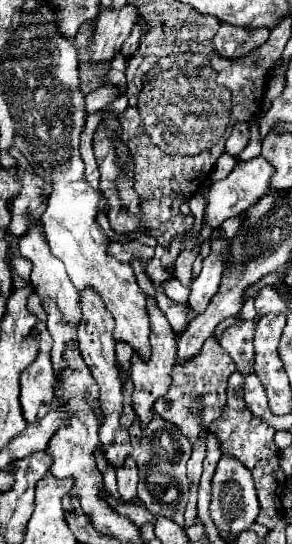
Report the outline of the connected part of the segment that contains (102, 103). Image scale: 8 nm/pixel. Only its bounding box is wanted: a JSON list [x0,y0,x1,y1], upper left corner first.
[85,84,117,114]

